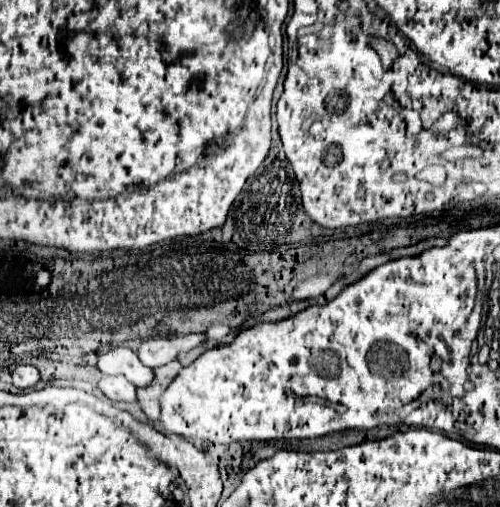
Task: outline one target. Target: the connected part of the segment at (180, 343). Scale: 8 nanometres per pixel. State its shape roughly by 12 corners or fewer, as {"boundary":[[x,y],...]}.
{"boundary":[[207,333],[149,339],[137,355],[161,367],[207,341]]}

